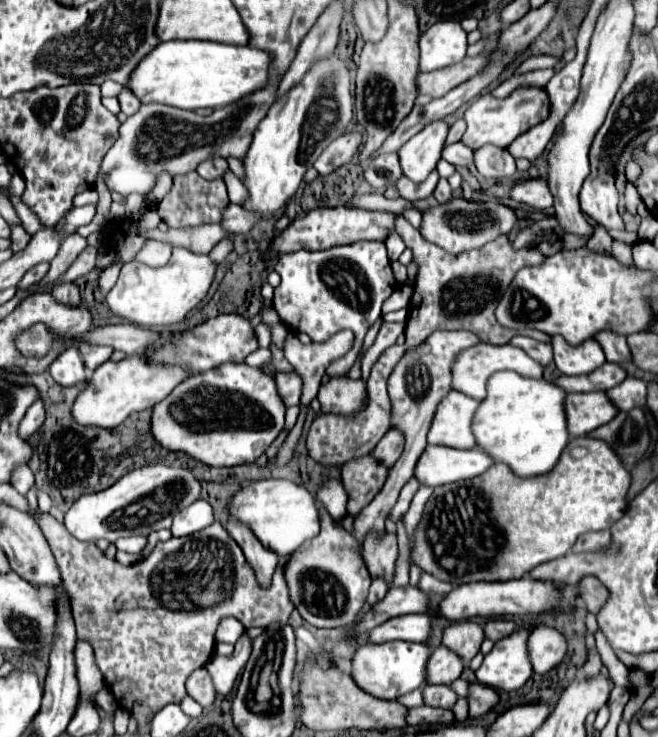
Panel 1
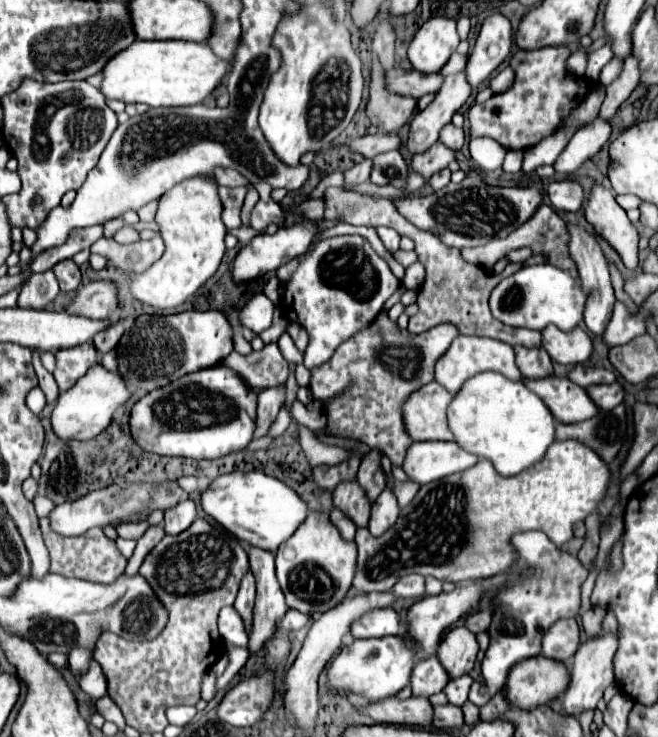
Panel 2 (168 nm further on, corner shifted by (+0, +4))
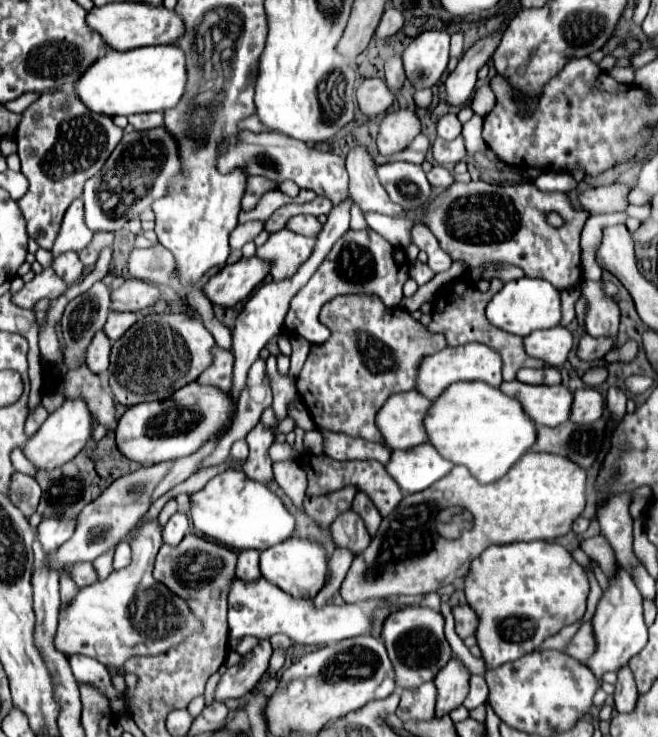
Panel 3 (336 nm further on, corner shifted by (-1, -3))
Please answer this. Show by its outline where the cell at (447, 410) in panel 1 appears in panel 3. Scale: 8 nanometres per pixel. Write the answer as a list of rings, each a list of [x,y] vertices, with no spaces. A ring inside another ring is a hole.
[[[415,390],[389,396],[375,418],[375,424],[383,436],[385,446],[389,450],[407,450],[427,442],[423,418],[429,406],[431,400],[427,400]]]

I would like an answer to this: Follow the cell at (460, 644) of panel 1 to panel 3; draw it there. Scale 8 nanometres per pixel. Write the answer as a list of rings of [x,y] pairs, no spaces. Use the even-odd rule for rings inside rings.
[[[451,658],[447,666],[437,674],[437,706],[435,716],[447,716],[451,710],[459,708],[467,696],[469,688],[469,670],[457,658]]]

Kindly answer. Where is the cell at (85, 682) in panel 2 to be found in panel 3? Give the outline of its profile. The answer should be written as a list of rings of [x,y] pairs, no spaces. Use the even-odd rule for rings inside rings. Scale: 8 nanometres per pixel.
[[[143,520],[129,544],[133,562],[109,574],[105,582],[81,588],[65,612],[59,614],[55,644],[65,656],[85,654],[107,668],[121,670],[133,656],[163,654],[175,644],[181,644],[191,632],[199,632],[199,620],[195,620],[187,602],[175,596],[165,584],[153,580],[155,556],[163,544],[159,520]]]

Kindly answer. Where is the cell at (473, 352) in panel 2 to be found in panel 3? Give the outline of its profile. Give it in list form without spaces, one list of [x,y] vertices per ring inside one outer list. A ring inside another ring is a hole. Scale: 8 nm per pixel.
[[[471,342],[471,344],[463,344],[463,346],[455,346],[455,348],[445,348],[437,354],[425,356],[419,362],[419,376],[415,382],[415,390],[423,396],[427,396],[429,400],[435,400],[449,384],[459,382],[459,380],[483,380],[485,384],[493,384],[499,386],[503,382],[501,378],[501,358],[495,350]]]

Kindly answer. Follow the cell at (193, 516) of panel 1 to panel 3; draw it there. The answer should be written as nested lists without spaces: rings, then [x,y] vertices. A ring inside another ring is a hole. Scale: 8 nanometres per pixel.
[[[175,512],[175,514],[169,518],[169,522],[163,526],[163,542],[169,544],[169,546],[177,546],[187,532],[189,532],[187,514]]]

